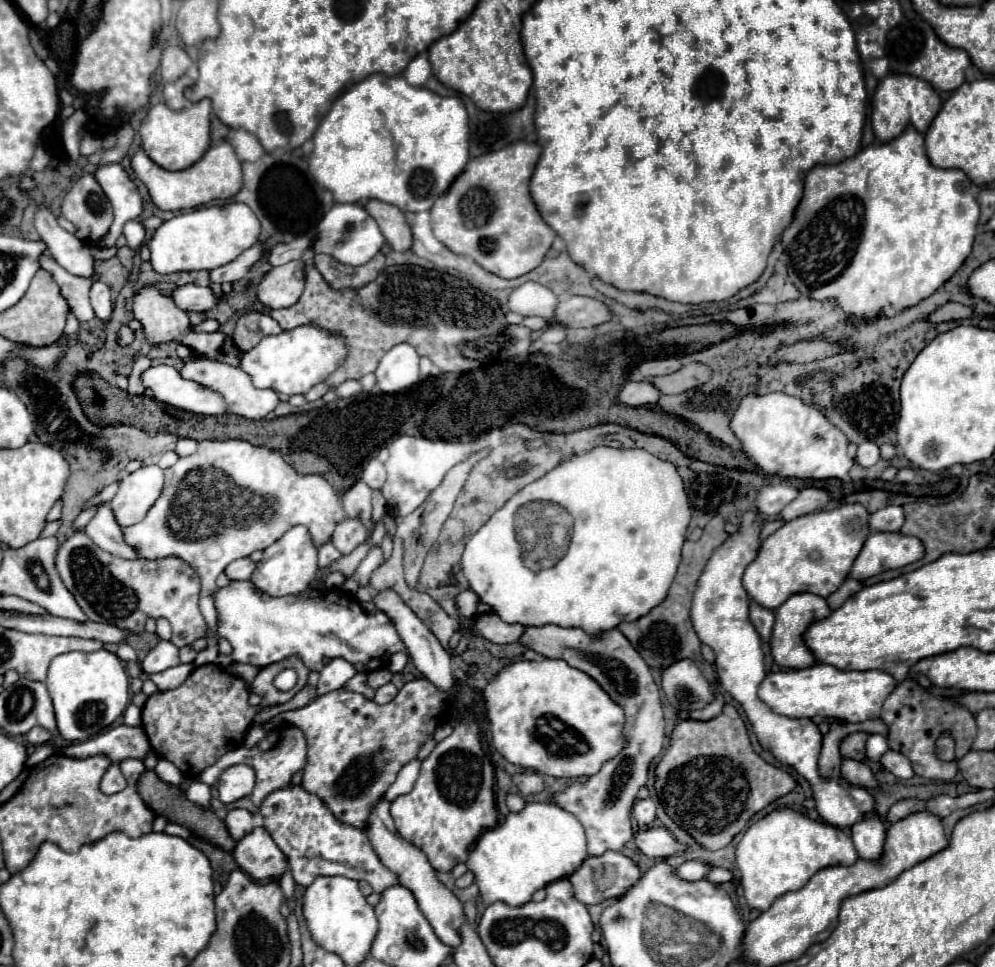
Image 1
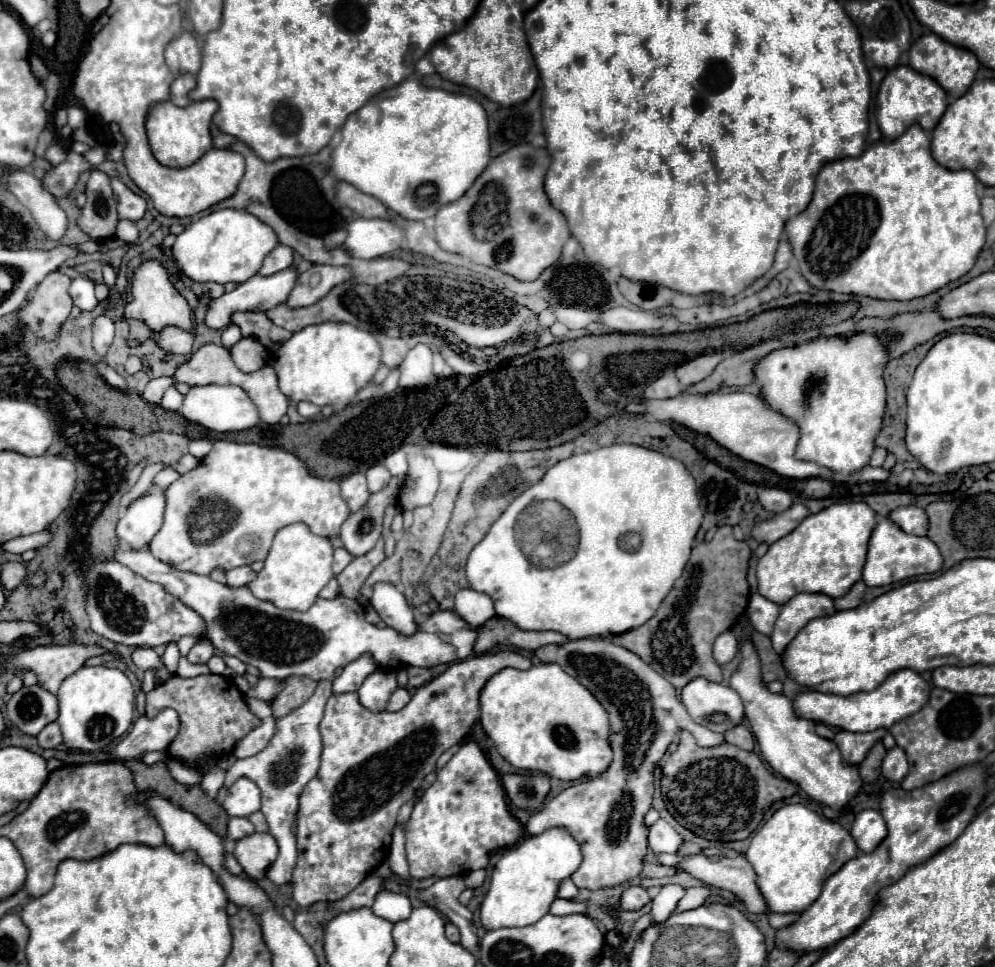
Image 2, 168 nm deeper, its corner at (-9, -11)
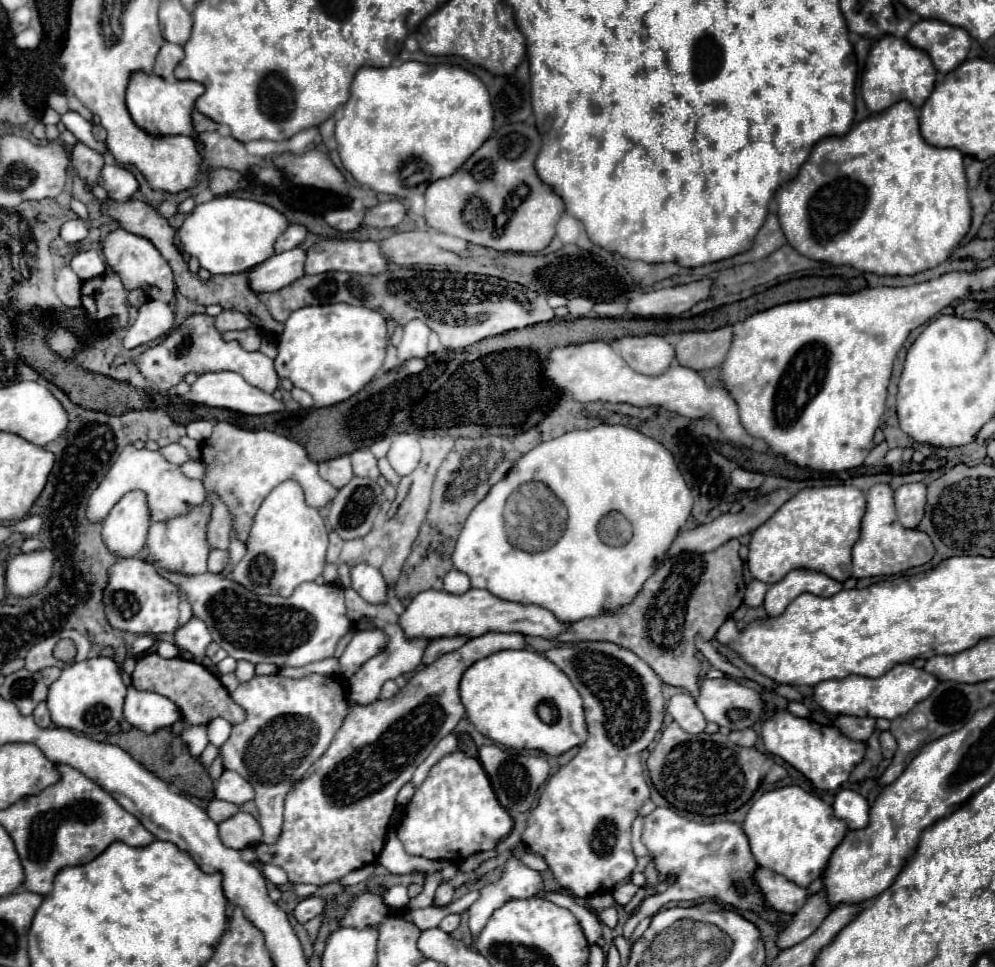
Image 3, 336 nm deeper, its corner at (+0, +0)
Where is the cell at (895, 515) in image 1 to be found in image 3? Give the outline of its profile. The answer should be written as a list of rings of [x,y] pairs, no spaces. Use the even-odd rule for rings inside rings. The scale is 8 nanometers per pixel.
[[[910,483],[902,485],[894,491],[894,503],[904,527],[916,527],[918,521],[924,517],[926,505],[926,485],[924,483]]]

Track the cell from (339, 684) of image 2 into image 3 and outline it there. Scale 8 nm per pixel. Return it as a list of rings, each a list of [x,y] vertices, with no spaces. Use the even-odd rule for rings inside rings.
[[[380,629],[356,631],[340,657],[340,675],[352,677],[370,657],[378,655],[386,643],[388,637]]]

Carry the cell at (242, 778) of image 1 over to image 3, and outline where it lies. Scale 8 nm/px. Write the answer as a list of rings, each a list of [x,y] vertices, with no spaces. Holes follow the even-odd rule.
[[[224,771],[222,777],[216,781],[214,795],[216,795],[216,799],[230,801],[230,803],[234,803],[234,805],[242,805],[242,803],[254,799],[254,789],[252,789],[252,785],[250,785],[244,777],[240,777],[238,773],[234,773],[234,771]]]

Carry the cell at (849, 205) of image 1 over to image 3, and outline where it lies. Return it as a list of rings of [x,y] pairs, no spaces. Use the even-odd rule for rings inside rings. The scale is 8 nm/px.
[[[908,101],[870,115],[850,129],[844,139],[818,141],[800,173],[782,185],[774,199],[780,227],[800,255],[874,275],[916,275],[944,263],[972,223],[964,155],[958,149],[928,145],[918,129],[918,111]]]

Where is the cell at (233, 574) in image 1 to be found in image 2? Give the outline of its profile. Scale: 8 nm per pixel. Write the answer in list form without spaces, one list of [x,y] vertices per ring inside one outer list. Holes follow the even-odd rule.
[[[239,566],[225,572],[225,576],[227,576],[227,586],[247,586],[255,578],[255,572],[251,570],[251,566]]]

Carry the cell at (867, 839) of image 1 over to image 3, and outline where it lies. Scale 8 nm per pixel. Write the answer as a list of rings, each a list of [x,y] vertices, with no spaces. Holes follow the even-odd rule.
[[[840,789],[834,801],[834,815],[846,821],[848,829],[864,829],[870,821],[868,801],[850,789]]]

